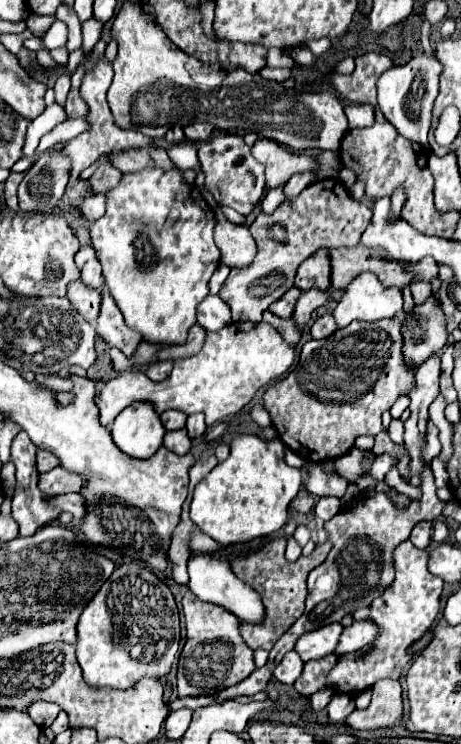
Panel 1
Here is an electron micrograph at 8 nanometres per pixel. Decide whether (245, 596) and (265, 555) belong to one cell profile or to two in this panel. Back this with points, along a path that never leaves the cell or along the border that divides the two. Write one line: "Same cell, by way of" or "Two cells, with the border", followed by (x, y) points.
Two cells, with the border (231, 564), (233, 573), (241, 581), (244, 581), (255, 591), (259, 592), (263, 605), (265, 605), (266, 615)

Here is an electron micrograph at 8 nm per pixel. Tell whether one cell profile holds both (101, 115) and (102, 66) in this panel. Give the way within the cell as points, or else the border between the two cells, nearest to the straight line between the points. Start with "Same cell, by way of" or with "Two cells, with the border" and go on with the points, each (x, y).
Same cell, by way of (91, 102)

